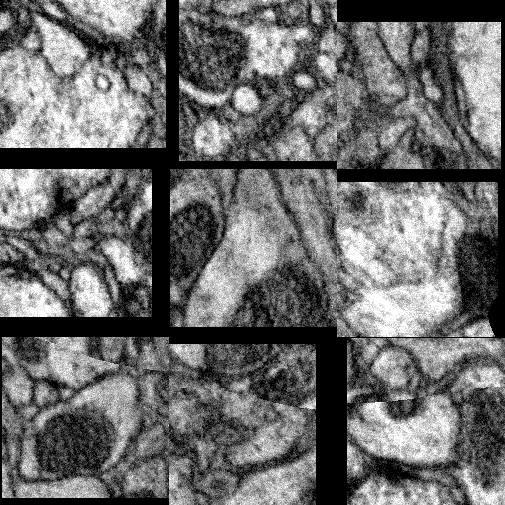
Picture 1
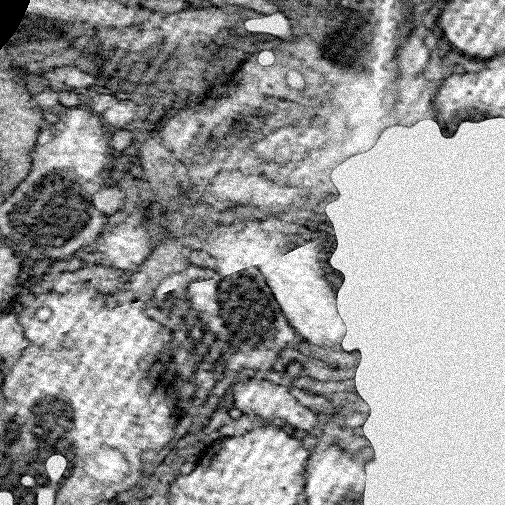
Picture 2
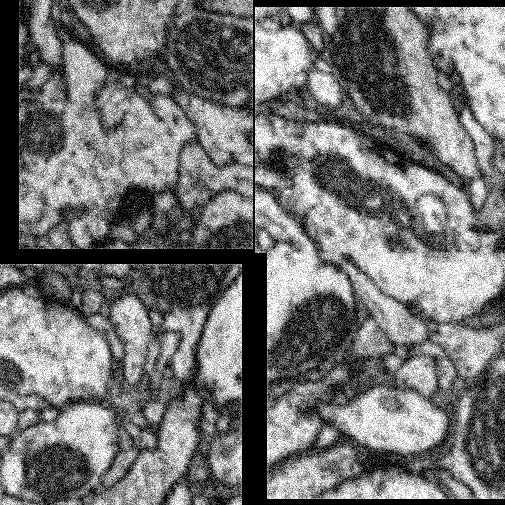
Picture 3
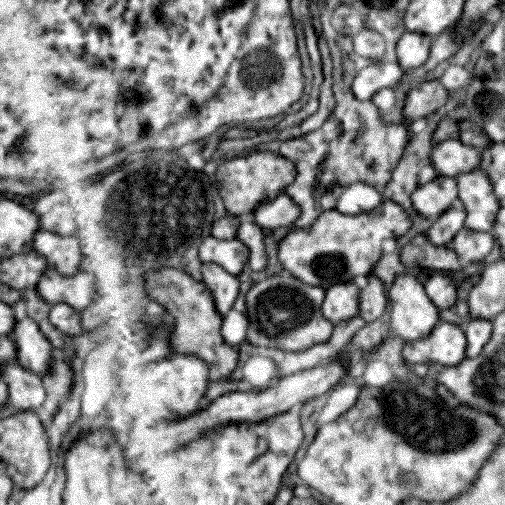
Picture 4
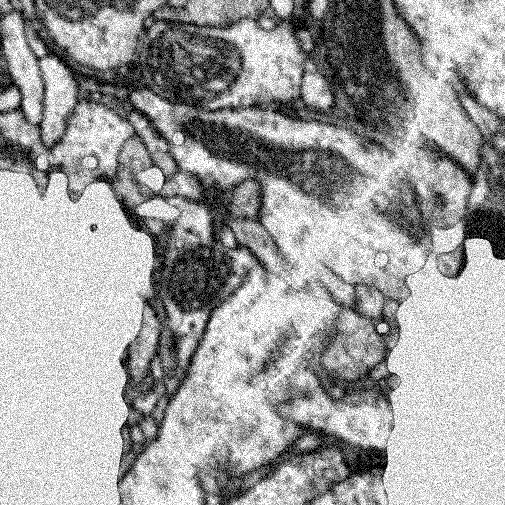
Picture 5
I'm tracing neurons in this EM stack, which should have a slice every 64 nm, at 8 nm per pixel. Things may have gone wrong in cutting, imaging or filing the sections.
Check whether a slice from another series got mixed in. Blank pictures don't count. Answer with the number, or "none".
4

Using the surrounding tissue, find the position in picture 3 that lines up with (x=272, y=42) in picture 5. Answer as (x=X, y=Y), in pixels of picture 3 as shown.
(x=281, y=43)

